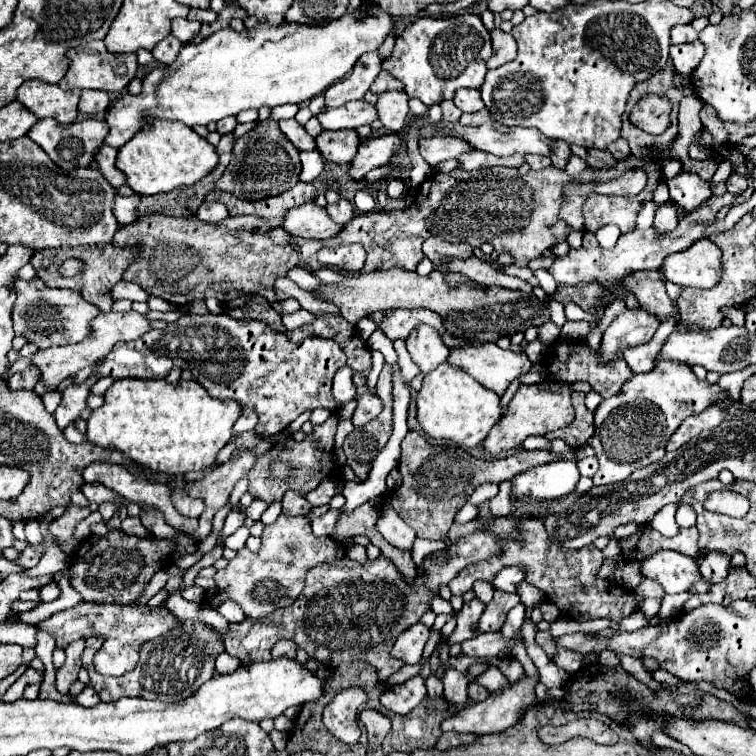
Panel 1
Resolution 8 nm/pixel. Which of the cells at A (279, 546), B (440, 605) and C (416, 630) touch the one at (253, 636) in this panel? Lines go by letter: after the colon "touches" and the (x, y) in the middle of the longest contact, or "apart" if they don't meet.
A: touches (301, 591)
B: touches (432, 601)
C: touches (396, 640)

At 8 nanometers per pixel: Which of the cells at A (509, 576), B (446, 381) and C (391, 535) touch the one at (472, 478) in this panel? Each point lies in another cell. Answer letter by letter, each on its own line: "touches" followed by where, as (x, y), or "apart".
A: apart
B: touches (445, 442)
C: touches (402, 518)

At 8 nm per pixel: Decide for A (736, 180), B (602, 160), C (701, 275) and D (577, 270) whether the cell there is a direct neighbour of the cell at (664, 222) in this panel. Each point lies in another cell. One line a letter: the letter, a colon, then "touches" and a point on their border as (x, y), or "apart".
A: apart
B: apart
C: apart
D: touches (665, 231)

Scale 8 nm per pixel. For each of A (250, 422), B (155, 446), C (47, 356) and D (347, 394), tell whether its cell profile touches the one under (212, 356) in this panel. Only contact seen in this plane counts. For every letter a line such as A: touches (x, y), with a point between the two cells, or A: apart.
A: touches (255, 412)
B: touches (216, 397)
C: touches (121, 341)
D: touches (331, 385)

